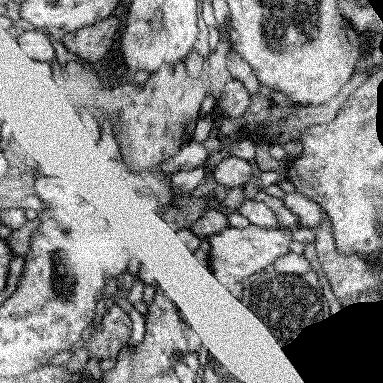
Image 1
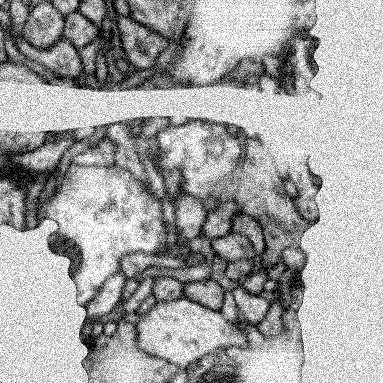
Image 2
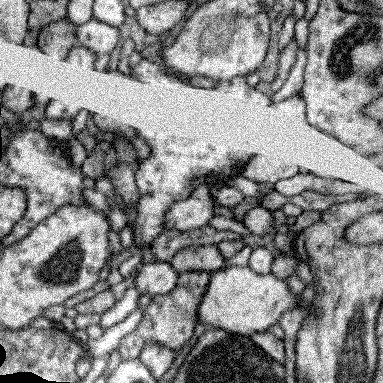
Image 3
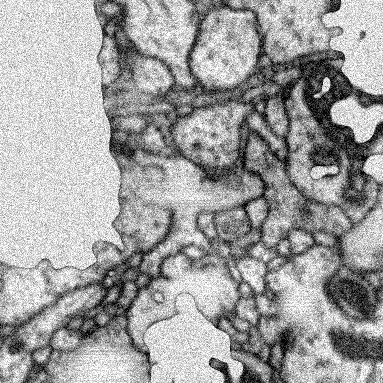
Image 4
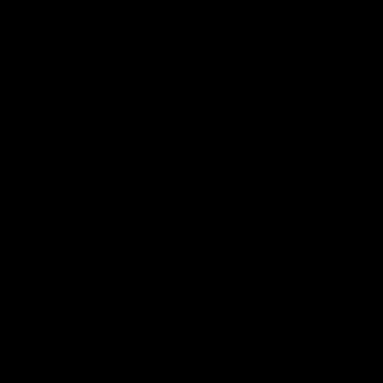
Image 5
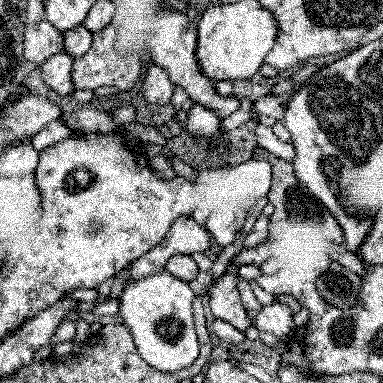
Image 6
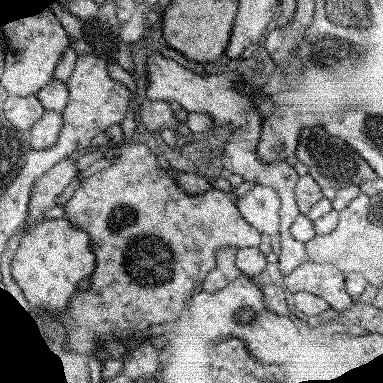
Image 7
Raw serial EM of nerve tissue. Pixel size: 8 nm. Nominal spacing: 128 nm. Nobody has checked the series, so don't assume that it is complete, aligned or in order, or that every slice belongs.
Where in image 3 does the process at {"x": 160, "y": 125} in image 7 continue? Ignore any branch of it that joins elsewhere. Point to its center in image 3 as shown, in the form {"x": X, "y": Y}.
{"x": 160, "y": 19}

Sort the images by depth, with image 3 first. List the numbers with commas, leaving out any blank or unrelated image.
3, 1, 2, 4, 6, 7

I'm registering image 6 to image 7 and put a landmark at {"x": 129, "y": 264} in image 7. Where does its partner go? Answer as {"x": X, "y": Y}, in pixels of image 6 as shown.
{"x": 75, "y": 218}

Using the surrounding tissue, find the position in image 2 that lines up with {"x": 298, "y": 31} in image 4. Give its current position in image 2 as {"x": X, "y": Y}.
{"x": 299, "y": 11}

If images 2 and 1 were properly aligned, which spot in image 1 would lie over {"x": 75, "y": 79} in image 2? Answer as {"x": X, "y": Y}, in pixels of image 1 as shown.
{"x": 1, "y": 145}

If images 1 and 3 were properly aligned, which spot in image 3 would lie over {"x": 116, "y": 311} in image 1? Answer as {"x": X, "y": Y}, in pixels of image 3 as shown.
{"x": 110, "y": 296}

